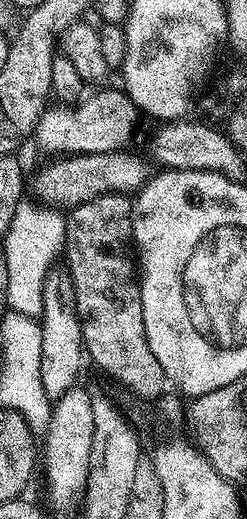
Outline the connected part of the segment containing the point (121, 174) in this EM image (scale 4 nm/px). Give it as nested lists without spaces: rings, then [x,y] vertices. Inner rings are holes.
[[[128,152],[78,153],[49,160],[52,162],[42,166],[33,181],[31,178],[31,192],[32,189],[36,192],[35,200],[40,205],[61,211],[77,209],[82,203],[107,193],[135,194],[148,180],[150,170],[142,158]]]

